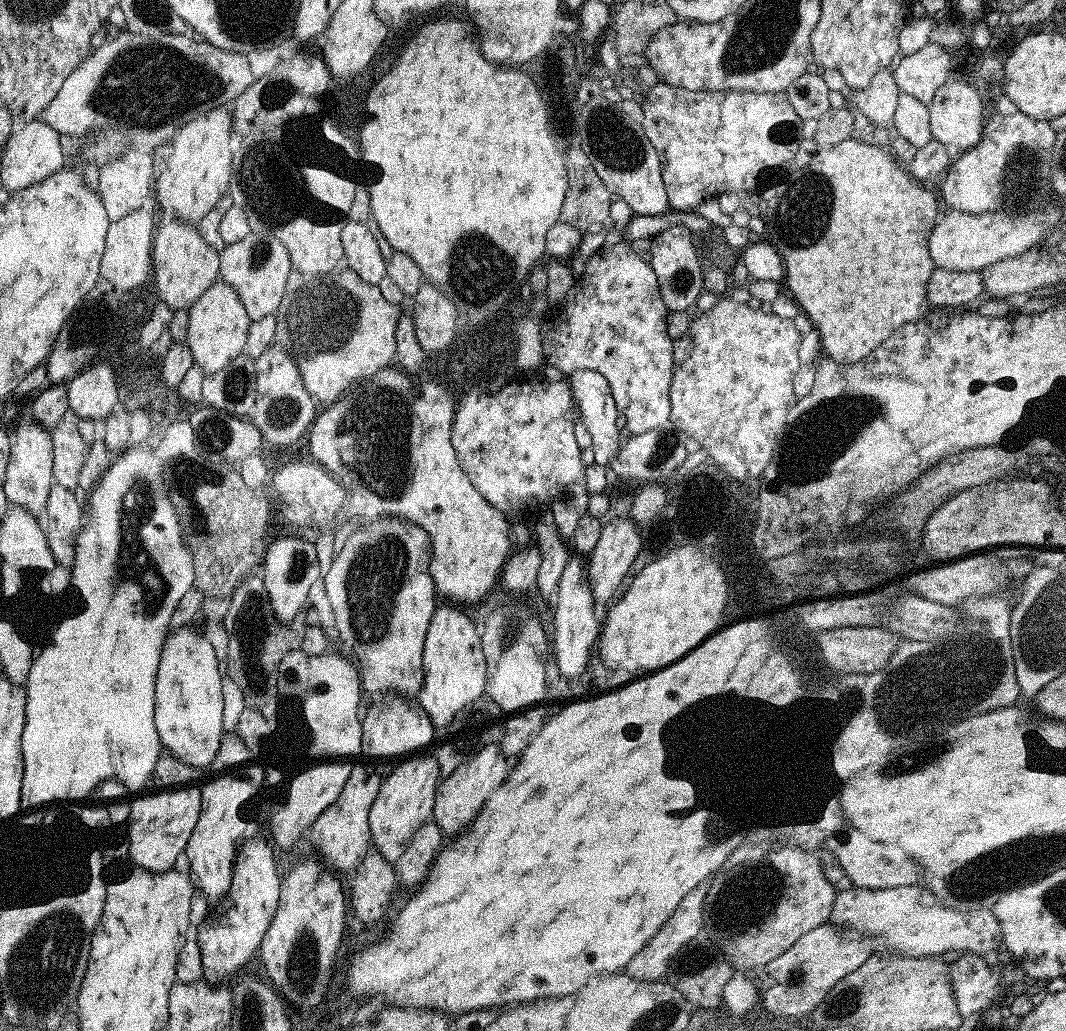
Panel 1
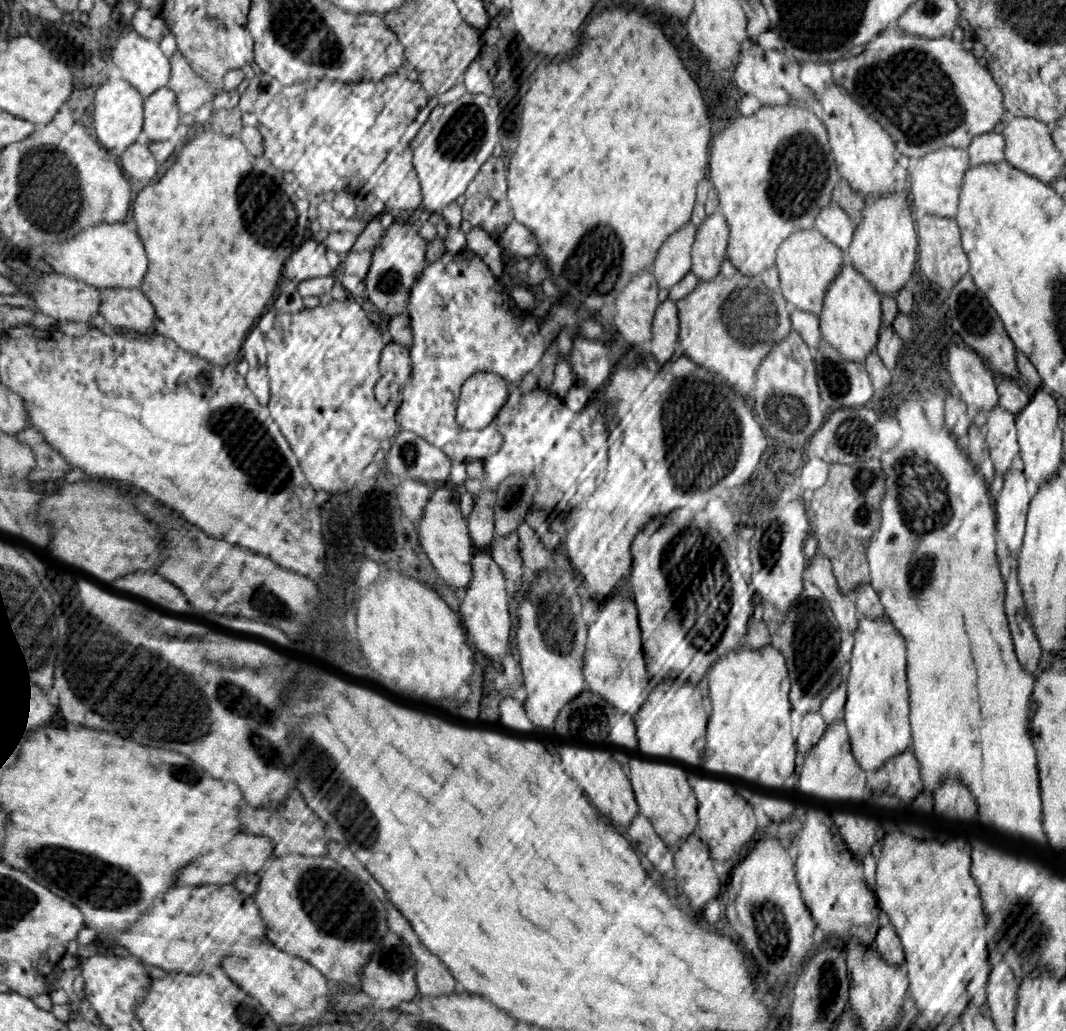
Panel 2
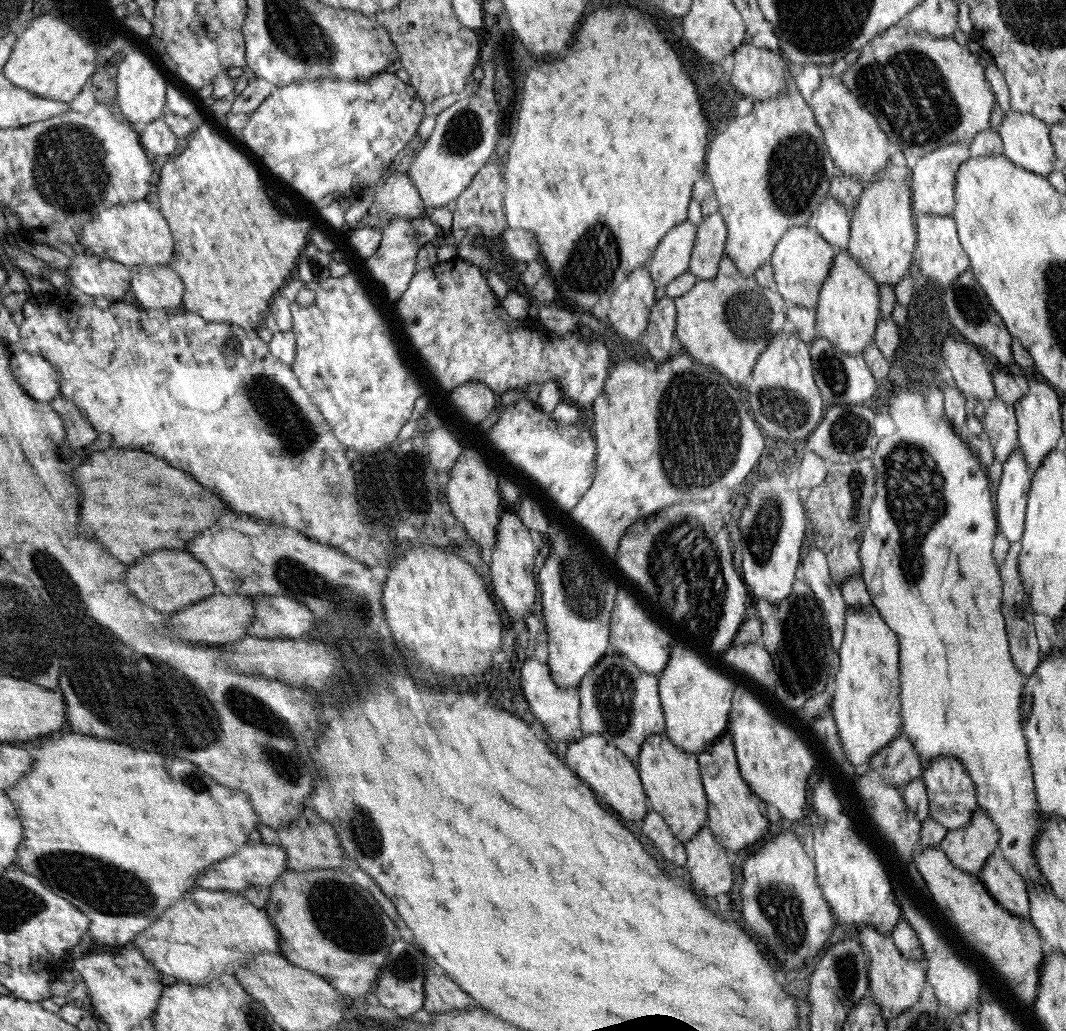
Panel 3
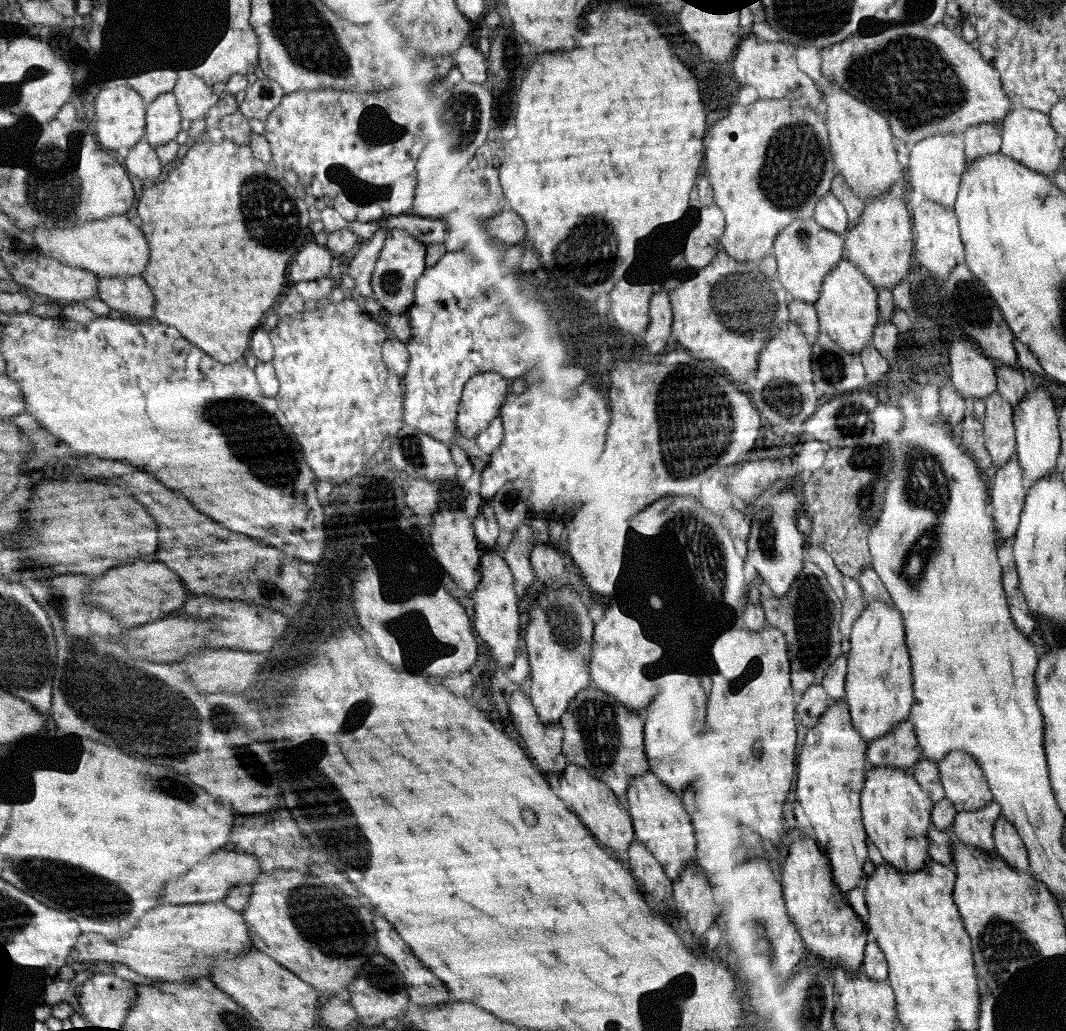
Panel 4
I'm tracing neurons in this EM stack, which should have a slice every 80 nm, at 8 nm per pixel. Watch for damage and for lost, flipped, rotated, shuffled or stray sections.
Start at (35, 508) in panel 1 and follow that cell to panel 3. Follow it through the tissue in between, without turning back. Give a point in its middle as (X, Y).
(1040, 418)

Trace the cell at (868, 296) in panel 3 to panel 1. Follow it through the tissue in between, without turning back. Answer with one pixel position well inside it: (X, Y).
(217, 327)

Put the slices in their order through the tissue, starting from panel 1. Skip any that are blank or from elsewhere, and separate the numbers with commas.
1, 4, 2, 3

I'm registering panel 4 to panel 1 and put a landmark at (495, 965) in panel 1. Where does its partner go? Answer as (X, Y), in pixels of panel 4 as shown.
(571, 985)

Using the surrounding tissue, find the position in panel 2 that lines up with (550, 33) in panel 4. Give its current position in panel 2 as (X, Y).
(553, 45)

